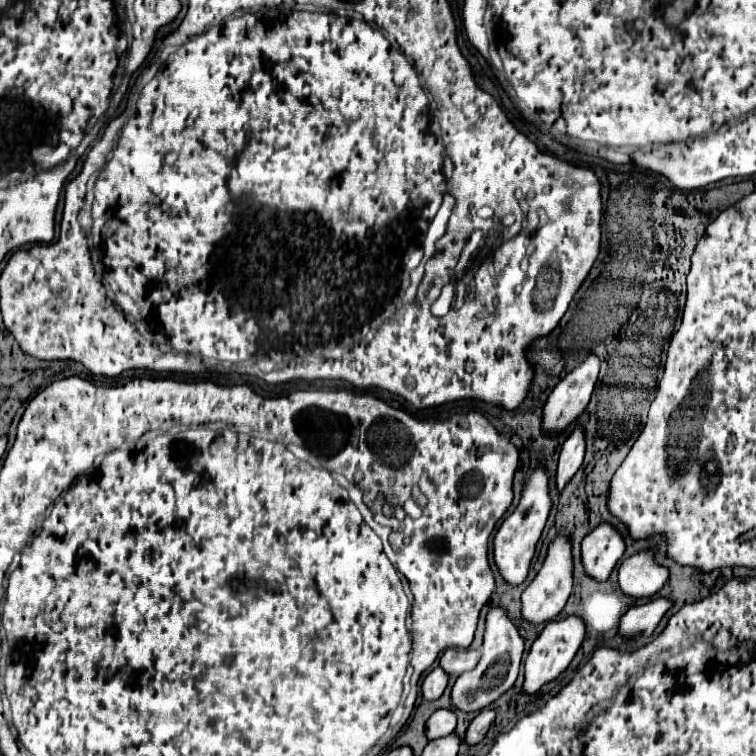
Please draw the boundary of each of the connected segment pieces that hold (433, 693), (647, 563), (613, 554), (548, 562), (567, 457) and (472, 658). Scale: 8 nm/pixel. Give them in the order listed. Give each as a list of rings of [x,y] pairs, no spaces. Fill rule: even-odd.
[[[438,666],[434,668],[422,682],[422,696],[424,700],[438,700],[448,684],[448,674]]]
[[[638,552],[618,568],[618,586],[626,596],[652,598],[668,580],[668,568],[656,564],[648,552]]]
[[[610,524],[596,526],[582,540],[584,574],[598,582],[606,582],[622,554],[624,554],[622,536]]]
[[[562,532],[548,548],[548,556],[538,570],[536,578],[528,584],[528,588],[522,592],[522,618],[530,624],[546,624],[558,618],[562,612],[568,596],[572,592],[572,554],[570,554],[570,542],[568,536]]]
[[[574,428],[574,432],[568,436],[568,440],[562,444],[562,450],[560,450],[560,460],[558,460],[558,470],[556,470],[558,492],[566,488],[566,484],[572,480],[572,476],[582,466],[584,448],[586,448],[586,442],[584,442],[582,428]]]
[[[450,648],[442,654],[440,658],[440,666],[450,674],[450,676],[460,676],[462,672],[468,672],[476,666],[480,658],[480,652],[476,650],[456,650]]]

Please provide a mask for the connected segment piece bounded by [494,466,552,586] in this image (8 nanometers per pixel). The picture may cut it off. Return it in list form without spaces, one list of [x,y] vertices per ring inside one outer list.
[[[536,468],[534,472],[530,472],[526,484],[524,484],[524,492],[520,498],[520,504],[516,506],[514,512],[510,512],[504,522],[500,524],[496,536],[494,536],[494,562],[500,570],[500,576],[504,578],[506,584],[510,586],[520,586],[526,576],[528,576],[528,568],[530,568],[530,560],[534,558],[536,552],[536,544],[540,540],[540,534],[544,530],[546,518],[550,514],[550,494],[548,494],[548,474],[544,468]]]

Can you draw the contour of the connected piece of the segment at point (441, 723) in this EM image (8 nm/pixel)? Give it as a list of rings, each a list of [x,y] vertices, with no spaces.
[[[436,710],[428,722],[426,722],[426,738],[442,738],[446,734],[452,734],[456,728],[456,716],[452,710]]]

